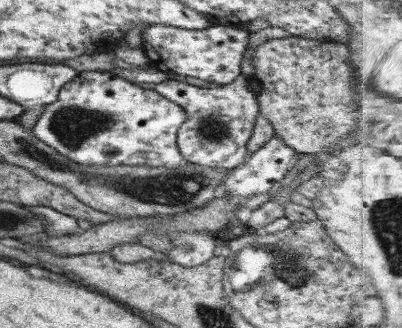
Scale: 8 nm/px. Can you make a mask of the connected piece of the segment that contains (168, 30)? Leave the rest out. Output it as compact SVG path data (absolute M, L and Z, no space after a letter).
M153 24L142 32L142 48L152 68L166 74L193 76L199 80L226 85L242 73L241 63L248 48L249 32L225 25L211 25L203 30L187 30L170 24Z

